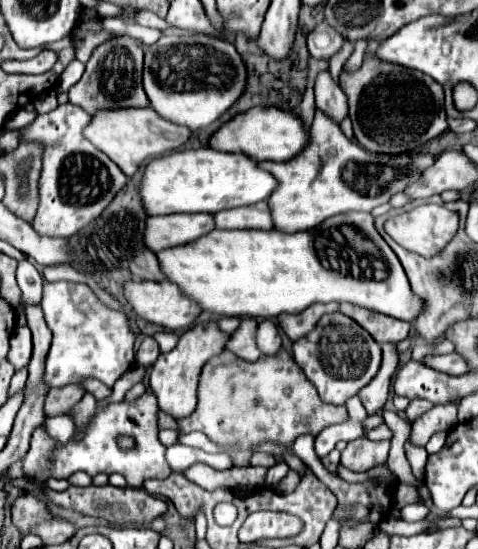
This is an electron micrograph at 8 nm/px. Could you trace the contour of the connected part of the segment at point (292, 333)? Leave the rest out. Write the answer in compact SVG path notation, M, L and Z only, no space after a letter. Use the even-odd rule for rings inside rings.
M337 303L311 305L299 315L287 315L287 313L279 315L279 327L285 331L289 341L299 341L301 337L305 337L305 333L313 331L313 327L317 325L317 319L321 319L325 313L335 313L335 311L339 311Z

